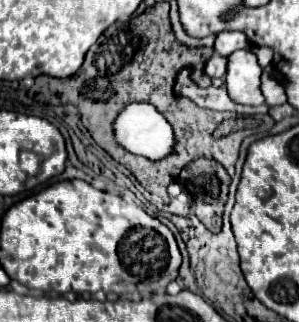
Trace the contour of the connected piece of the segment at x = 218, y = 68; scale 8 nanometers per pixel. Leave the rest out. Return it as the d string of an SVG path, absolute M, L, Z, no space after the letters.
M214 54L214 56L208 60L208 64L206 64L206 74L208 74L210 78L224 78L224 76L226 76L226 66L228 66L228 58Z

